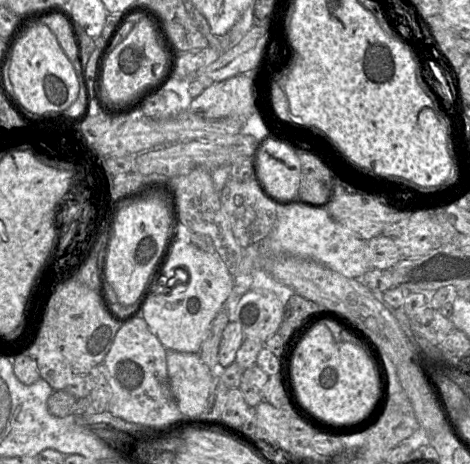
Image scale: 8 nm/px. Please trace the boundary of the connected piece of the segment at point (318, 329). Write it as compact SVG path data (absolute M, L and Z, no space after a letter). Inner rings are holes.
M329 321L313 327L297 347L292 378L301 403L317 416L352 424L377 415L387 398L387 382L372 353L346 328Z

